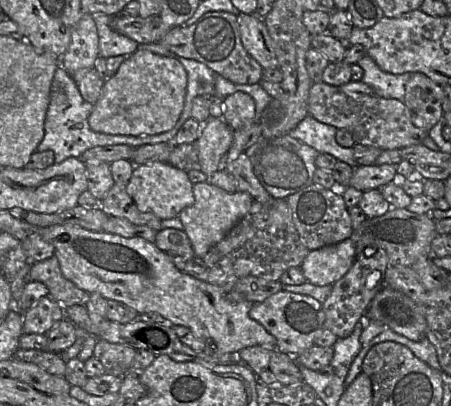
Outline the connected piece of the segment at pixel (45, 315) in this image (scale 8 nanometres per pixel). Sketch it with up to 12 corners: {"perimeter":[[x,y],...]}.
{"perimeter":[[49,295],[22,314],[24,333],[47,334],[64,318]]}

